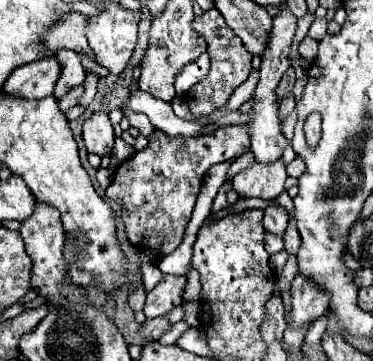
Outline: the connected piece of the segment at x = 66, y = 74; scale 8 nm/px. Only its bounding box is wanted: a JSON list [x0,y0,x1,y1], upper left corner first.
[54,49,86,99]

